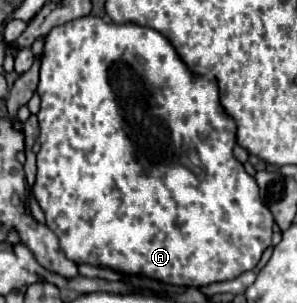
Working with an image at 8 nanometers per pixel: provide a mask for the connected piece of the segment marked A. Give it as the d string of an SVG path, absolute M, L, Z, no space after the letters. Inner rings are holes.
M83 16L71 22L65 22L61 26L51 28L51 32L45 36L43 56L41 56L41 74L39 74L39 86L37 94L41 96L41 110L39 110L39 144L41 150L37 152L37 180L31 188L33 198L39 202L41 210L45 212L47 226L55 232L59 238L61 250L67 254L69 260L75 264L95 264L95 266L109 266L117 272L125 274L139 274L147 278L155 278L167 284L175 286L207 286L213 282L233 280L239 274L253 270L263 254L265 248L271 246L271 224L275 224L269 208L261 202L259 186L255 178L251 178L243 164L233 156L235 146L235 134L237 124L231 116L223 112L223 106L219 102L219 88L217 80L195 76L179 58L171 42L155 32L153 28L137 26L137 24L115 24L115 22L103 22L97 16ZM191 150L197 150L203 174L195 176L189 168L185 168L179 162L181 154L187 154Z

